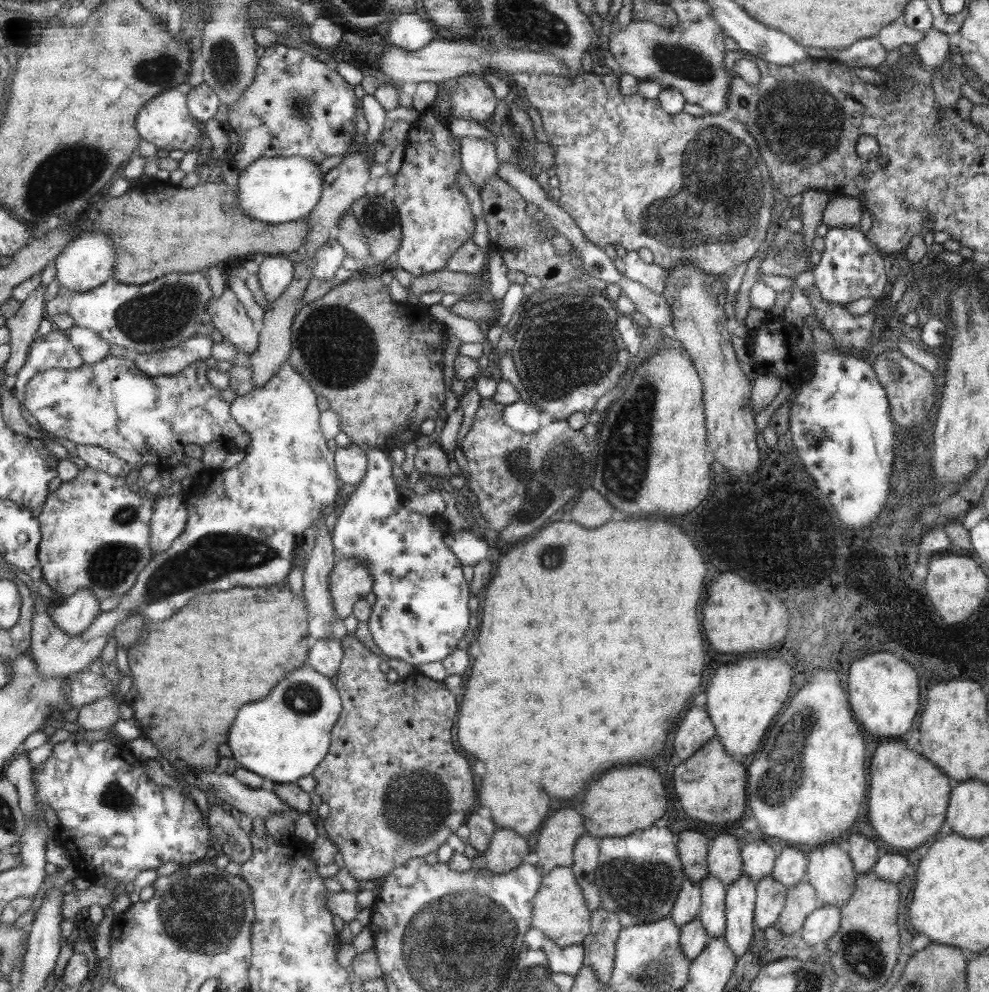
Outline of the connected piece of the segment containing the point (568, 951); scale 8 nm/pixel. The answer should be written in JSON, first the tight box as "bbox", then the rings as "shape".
{"bbox":[541,938,584,976],"shape":[[[543,938],[541,950],[548,959],[548,967],[553,972],[563,972],[573,976],[577,974],[577,970],[582,966],[584,948],[582,946],[571,946],[569,948],[561,948],[549,938]]]}

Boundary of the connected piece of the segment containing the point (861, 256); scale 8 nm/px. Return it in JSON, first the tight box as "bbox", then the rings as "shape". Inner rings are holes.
{"bbox":[813,227,887,306],"shape":[[[828,227],[827,233],[822,238],[824,250],[821,252],[821,260],[813,269],[813,284],[820,290],[820,298],[832,304],[846,306],[859,298],[881,298],[887,286],[883,269],[882,254],[866,240],[863,233],[856,227]]]}

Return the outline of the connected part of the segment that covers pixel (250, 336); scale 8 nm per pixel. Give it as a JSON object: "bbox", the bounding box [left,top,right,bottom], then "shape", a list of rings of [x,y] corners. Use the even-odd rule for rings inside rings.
{"bbox":[206,287,259,354],"shape":[[[229,287],[223,288],[219,298],[211,299],[206,308],[206,314],[211,317],[215,330],[222,340],[237,346],[239,352],[253,354],[259,343],[259,336],[253,329],[252,321],[246,316],[242,304],[238,302]]]}

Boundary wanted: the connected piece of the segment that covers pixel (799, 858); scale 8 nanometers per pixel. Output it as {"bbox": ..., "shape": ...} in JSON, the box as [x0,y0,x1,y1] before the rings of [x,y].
{"bbox":[770,846,807,889],"shape":[[[787,846],[777,855],[770,876],[789,889],[805,876],[805,872],[803,872],[805,866],[807,866],[805,854],[801,854],[801,851],[795,846]]]}

